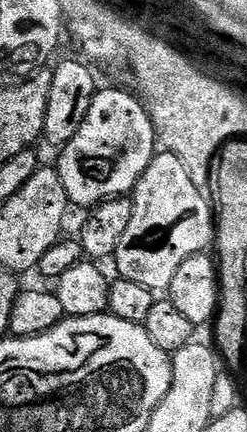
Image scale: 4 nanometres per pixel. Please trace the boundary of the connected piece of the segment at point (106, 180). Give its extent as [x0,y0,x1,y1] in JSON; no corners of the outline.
[58,88,157,208]

